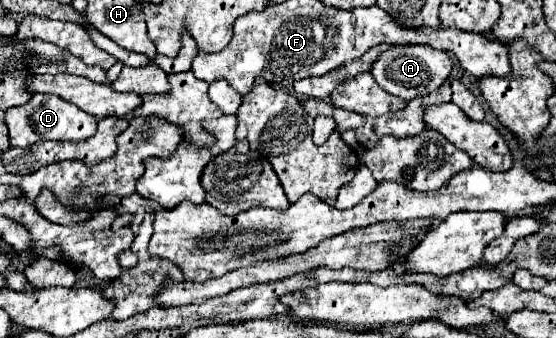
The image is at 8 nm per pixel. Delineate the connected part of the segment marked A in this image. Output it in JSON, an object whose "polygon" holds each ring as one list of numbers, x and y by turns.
{"polygon":[[395,45,381,53,381,57,375,61,371,73,375,81,391,95,397,95,405,101,421,95,429,95,431,91,439,89,451,75,451,59,445,51,437,51,429,45]]}

